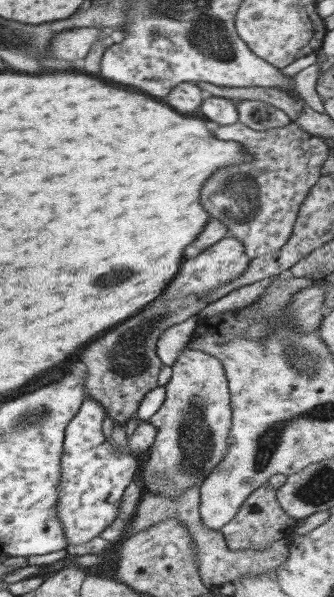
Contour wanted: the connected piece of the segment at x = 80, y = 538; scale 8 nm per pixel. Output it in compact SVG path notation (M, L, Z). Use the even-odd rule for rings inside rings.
M85 394L78 412L63 430L60 483L56 489L56 518L62 524L66 547L90 542L108 524L112 524L112 520L118 516L122 492L138 468L136 454L149 448L157 431L148 421L141 421L127 437L125 449L121 449L115 443L106 441L102 435L100 424L106 416L106 410L100 406L100 402Z

